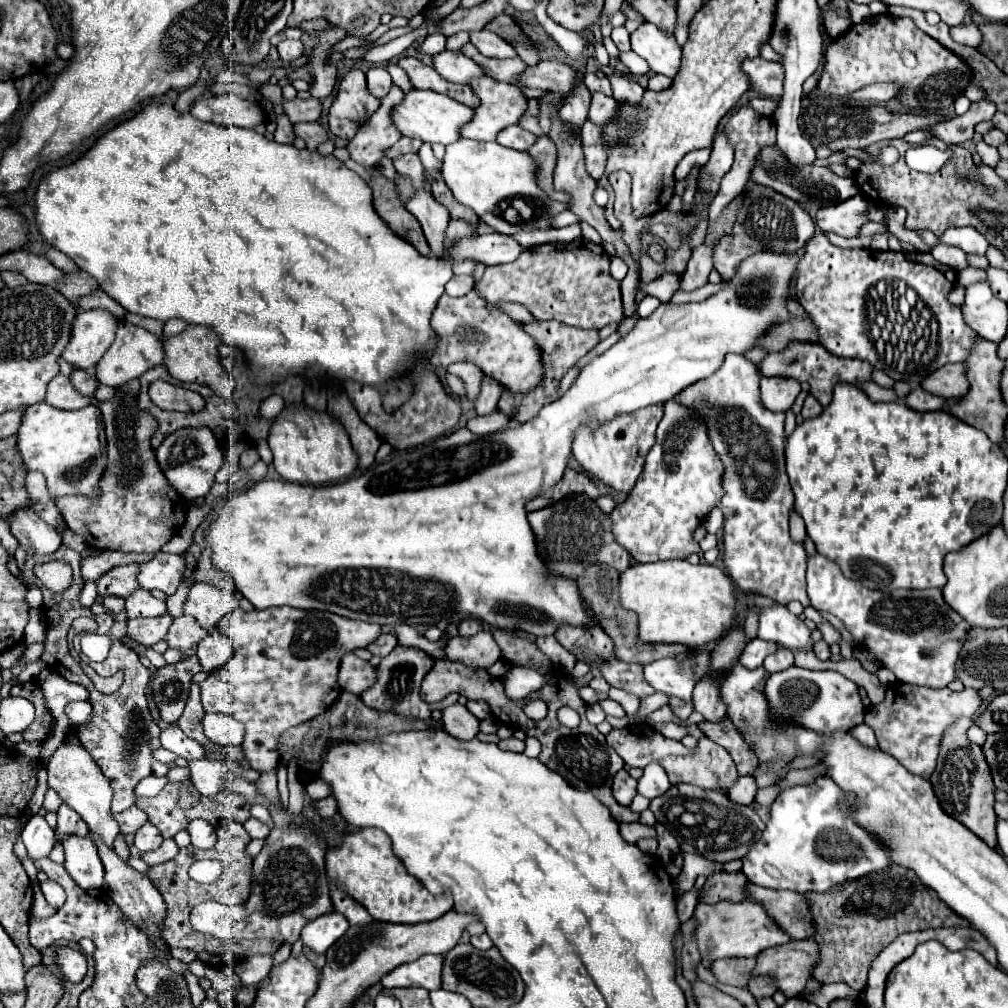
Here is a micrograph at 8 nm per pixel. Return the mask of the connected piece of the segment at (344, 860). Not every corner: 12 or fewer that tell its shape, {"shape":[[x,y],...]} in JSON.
{"shape":[[382,830],[346,834],[326,854],[334,880],[380,922],[430,922],[434,896]]}

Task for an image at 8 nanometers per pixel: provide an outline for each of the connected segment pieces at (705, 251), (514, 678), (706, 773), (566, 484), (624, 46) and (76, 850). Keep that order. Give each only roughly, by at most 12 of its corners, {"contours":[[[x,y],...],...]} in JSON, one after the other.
{"contours":[[[702,244],[692,252],[680,290],[708,284],[712,248]],[[510,668],[502,678],[510,700],[526,700],[544,676],[534,668]],[[652,726],[606,740],[632,768],[660,762],[672,784],[728,790],[730,754],[708,738],[690,750]],[[568,466],[554,488],[526,504],[526,512],[550,506],[556,500],[584,492],[602,496],[582,470]],[[624,26],[612,30],[620,52],[630,52],[630,34]],[[90,838],[62,840],[64,868],[84,888],[100,888],[104,866]]]}

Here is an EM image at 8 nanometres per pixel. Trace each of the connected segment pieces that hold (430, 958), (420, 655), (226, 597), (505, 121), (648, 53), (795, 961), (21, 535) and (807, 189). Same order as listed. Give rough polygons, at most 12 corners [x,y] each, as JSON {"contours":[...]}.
{"contours":[[[434,954],[394,968],[384,988],[440,988],[442,960]],[[398,646],[382,658],[366,706],[430,720],[436,704],[420,700],[420,682],[434,660],[420,648]],[[196,582],[184,614],[214,630],[238,608],[234,594]],[[478,76],[480,100],[462,138],[496,140],[526,110],[520,88]],[[650,22],[632,34],[632,50],[656,74],[674,78],[682,50]],[[790,940],[762,950],[750,980],[770,976],[786,998],[804,990],[818,948]],[[30,506],[18,508],[12,534],[26,554],[54,554],[62,536]],[[762,148],[750,180],[804,208],[834,206],[858,192],[816,164],[792,166]]]}

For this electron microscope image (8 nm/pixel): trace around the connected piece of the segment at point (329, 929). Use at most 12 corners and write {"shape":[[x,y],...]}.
{"shape":[[340,912],[304,926],[302,942],[326,952],[348,930]]}

